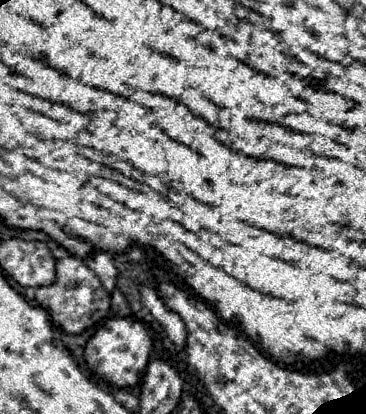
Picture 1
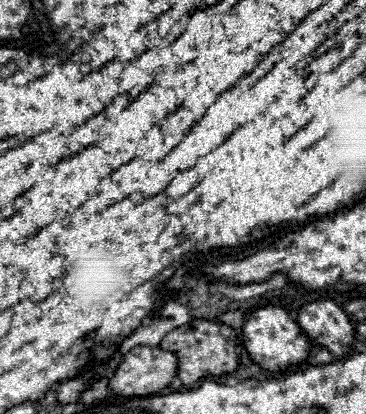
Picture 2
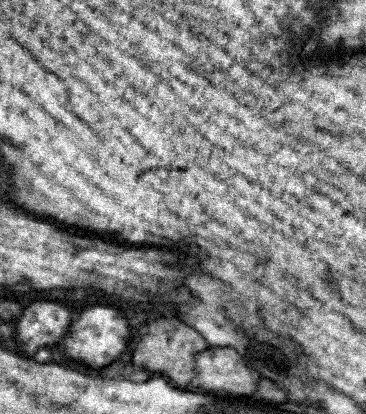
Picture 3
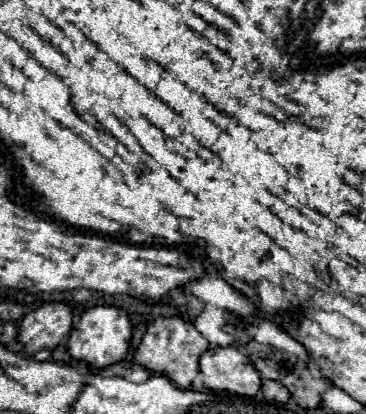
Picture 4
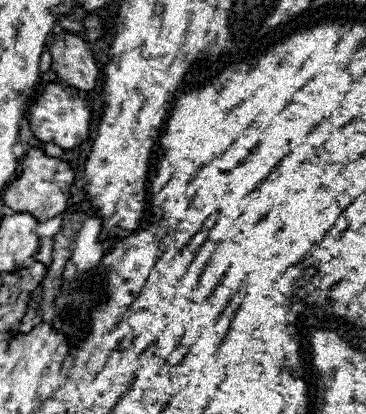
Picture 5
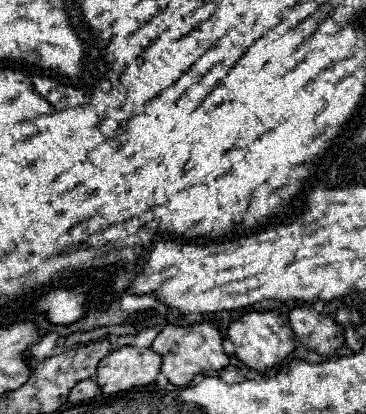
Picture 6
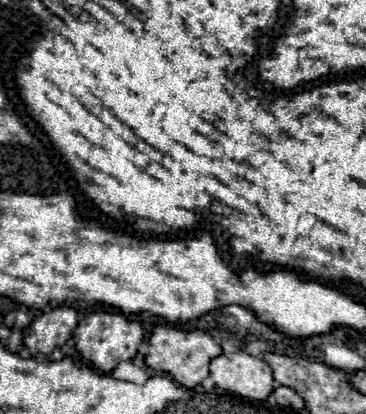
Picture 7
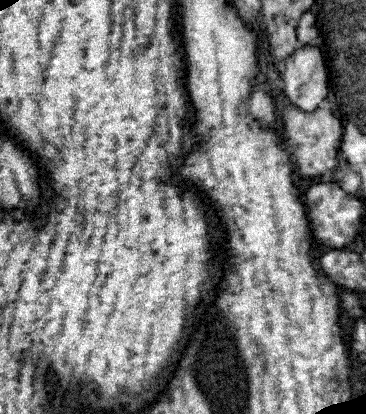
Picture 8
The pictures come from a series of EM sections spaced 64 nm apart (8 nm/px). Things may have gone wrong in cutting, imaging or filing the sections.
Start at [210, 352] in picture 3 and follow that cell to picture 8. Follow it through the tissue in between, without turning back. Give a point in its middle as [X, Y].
[305, 78]

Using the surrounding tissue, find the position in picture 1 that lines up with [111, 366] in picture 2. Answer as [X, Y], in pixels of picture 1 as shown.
[12, 230]

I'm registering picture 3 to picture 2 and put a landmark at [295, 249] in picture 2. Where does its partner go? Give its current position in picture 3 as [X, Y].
[68, 249]

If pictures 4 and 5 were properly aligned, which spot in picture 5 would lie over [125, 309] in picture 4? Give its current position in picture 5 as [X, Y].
[86, 140]

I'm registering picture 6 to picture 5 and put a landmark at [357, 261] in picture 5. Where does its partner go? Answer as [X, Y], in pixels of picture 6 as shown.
[142, 28]

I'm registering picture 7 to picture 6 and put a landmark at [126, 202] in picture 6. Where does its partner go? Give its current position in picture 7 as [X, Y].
[233, 198]

